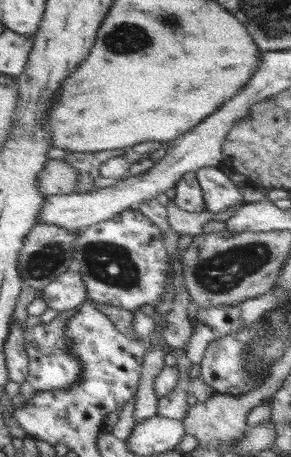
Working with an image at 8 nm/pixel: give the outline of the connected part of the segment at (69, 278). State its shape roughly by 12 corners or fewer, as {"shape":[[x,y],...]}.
{"shape":[[66,272],[42,290],[50,308],[84,306],[90,292],[82,272]]}

